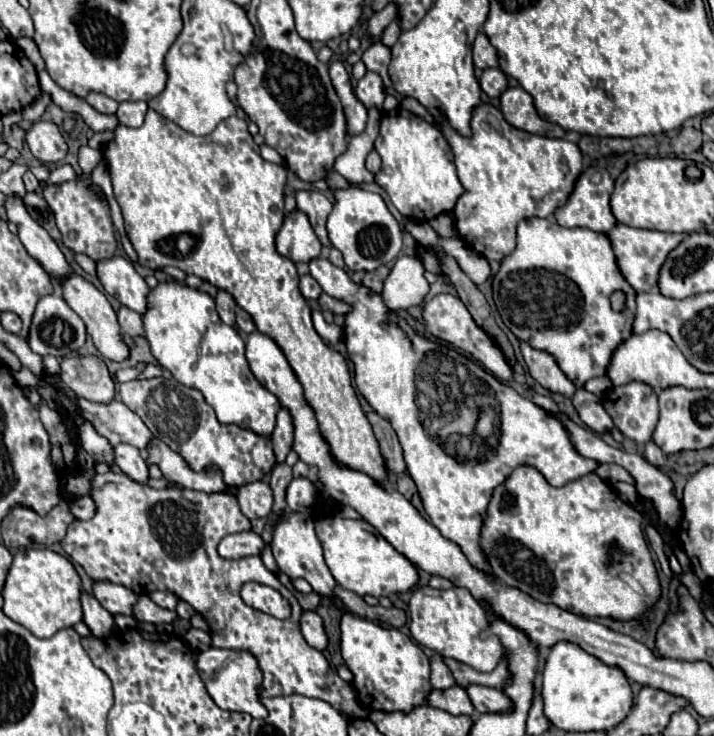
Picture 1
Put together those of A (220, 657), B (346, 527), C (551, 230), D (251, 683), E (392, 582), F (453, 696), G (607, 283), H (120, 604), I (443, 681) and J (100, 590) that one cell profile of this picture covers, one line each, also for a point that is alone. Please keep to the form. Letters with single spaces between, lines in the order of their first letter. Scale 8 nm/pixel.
A D
B E
C G
F
H J
I

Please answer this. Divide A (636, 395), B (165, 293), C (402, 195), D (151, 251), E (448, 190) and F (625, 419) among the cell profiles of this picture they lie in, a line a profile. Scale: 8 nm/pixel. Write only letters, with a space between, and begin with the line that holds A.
A F
B
C E
D

